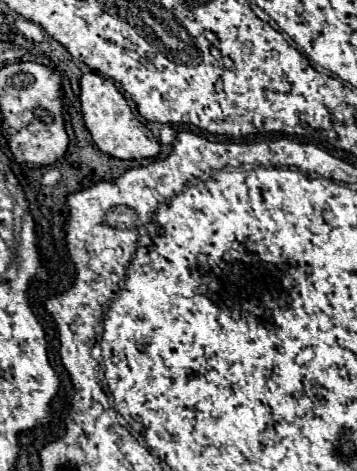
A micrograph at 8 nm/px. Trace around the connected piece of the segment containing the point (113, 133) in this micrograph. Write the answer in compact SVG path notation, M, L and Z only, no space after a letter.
M96 72L84 74L80 78L80 104L84 124L104 154L110 154L120 160L156 158L160 154L160 142L154 138L150 128L132 112L126 96L116 88L112 80Z

